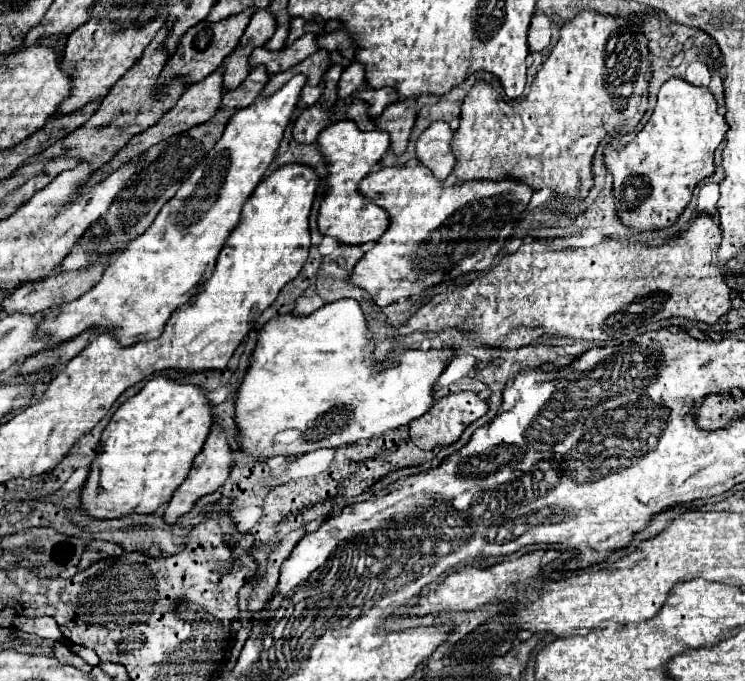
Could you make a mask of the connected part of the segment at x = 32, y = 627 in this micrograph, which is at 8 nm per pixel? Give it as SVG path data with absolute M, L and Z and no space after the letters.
M24 617L24 619L16 619L12 623L12 627L26 631L26 633L34 633L38 637L46 637L46 639L60 639L62 637L62 633L52 617L38 617L38 619Z

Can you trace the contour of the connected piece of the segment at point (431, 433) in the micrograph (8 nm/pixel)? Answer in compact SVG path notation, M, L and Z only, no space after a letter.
M462 391L462 393L452 393L444 399L438 399L428 413L424 413L422 417L418 417L416 421L410 421L408 429L410 429L410 439L414 441L416 447L420 449L432 449L436 445L450 445L454 443L462 431L474 423L476 419L480 419L484 413L488 411L488 401L480 399L478 393L474 391Z

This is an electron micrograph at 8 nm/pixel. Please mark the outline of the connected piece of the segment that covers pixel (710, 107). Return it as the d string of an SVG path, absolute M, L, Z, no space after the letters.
M680 77L668 79L658 93L658 103L650 121L642 127L636 137L622 145L614 147L608 145L604 151L604 163L612 171L614 177L614 197L616 197L616 211L624 225L632 229L662 229L676 221L676 217L684 211L690 203L692 189L704 179L714 173L714 151L724 141L728 123L716 111L716 99L708 87L696 87Z

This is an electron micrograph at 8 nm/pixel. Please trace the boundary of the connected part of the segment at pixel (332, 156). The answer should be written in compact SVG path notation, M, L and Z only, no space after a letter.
M348 119L328 125L318 137L318 147L330 165L330 175L326 179L330 189L320 205L318 229L324 235L332 235L340 243L348 243L348 245L378 241L378 237L384 235L384 231L388 229L390 217L386 209L374 205L372 201L368 201L368 197L358 193L358 187L360 181L368 175L368 171L372 171L372 167L376 167L376 163L386 155L390 147L390 135L384 133L382 129L360 131L358 125Z

